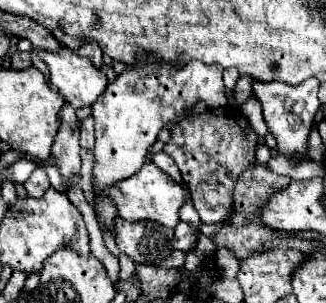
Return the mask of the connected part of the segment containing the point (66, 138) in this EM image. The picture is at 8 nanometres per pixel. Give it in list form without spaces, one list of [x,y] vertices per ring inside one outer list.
[[[65,102],[65,104],[63,104],[63,108],[61,108],[61,112],[59,112],[59,130],[57,130],[57,136],[55,136],[55,142],[53,142],[53,152],[51,152],[51,154],[55,156],[57,166],[59,166],[61,174],[69,180],[69,184],[71,184],[71,176],[73,176],[75,172],[79,172],[79,168],[81,168],[79,150],[81,150],[81,146],[79,146],[77,116],[75,116],[75,110],[69,106],[69,102]]]

